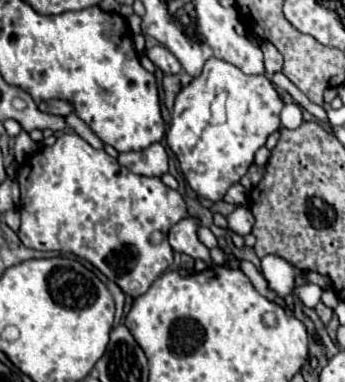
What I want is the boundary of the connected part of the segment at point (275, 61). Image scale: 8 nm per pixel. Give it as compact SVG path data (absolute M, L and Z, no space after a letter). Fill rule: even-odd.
M262 42L260 48L262 48L262 52L264 52L266 74L268 74L268 76L274 76L276 72L282 70L282 54L280 54L270 42Z

